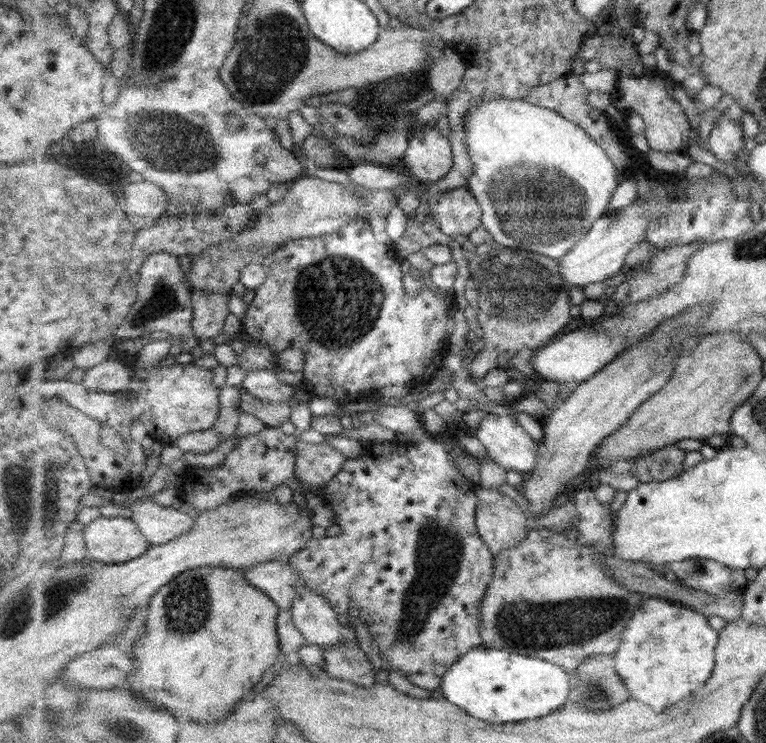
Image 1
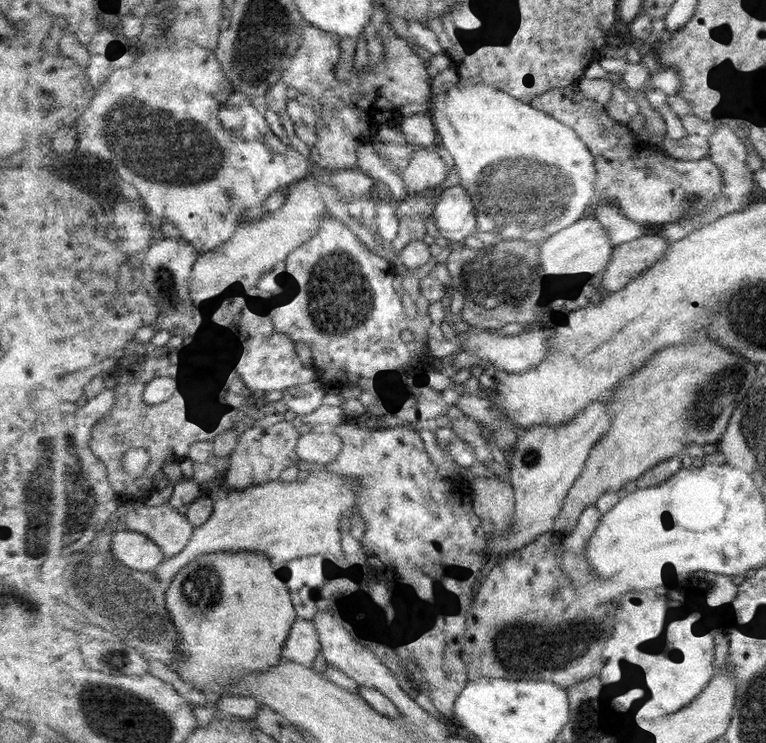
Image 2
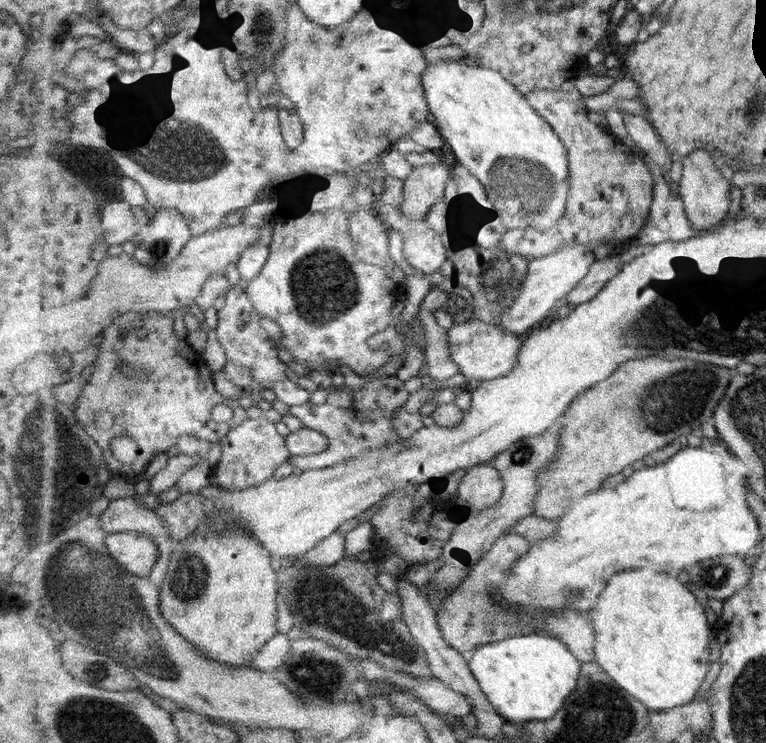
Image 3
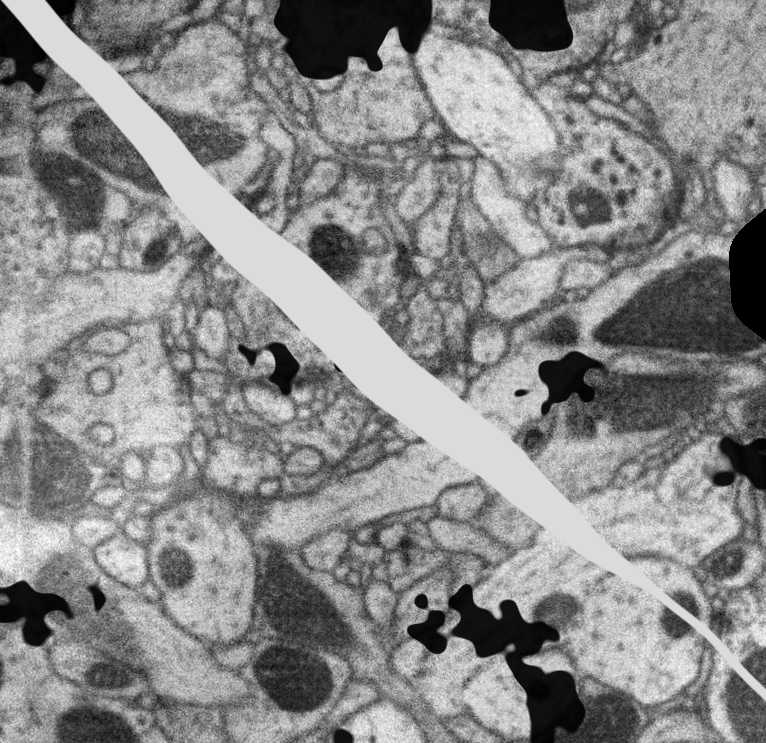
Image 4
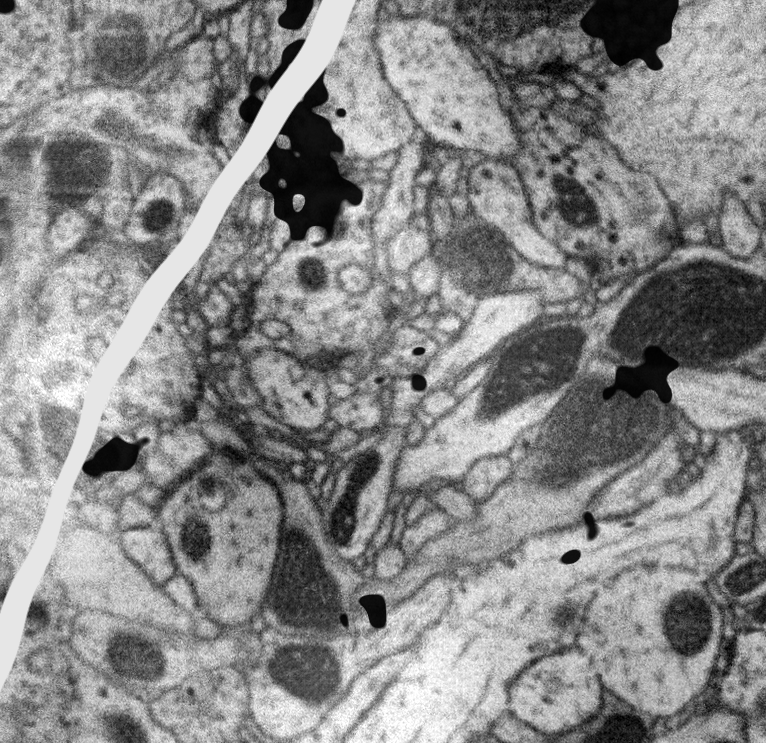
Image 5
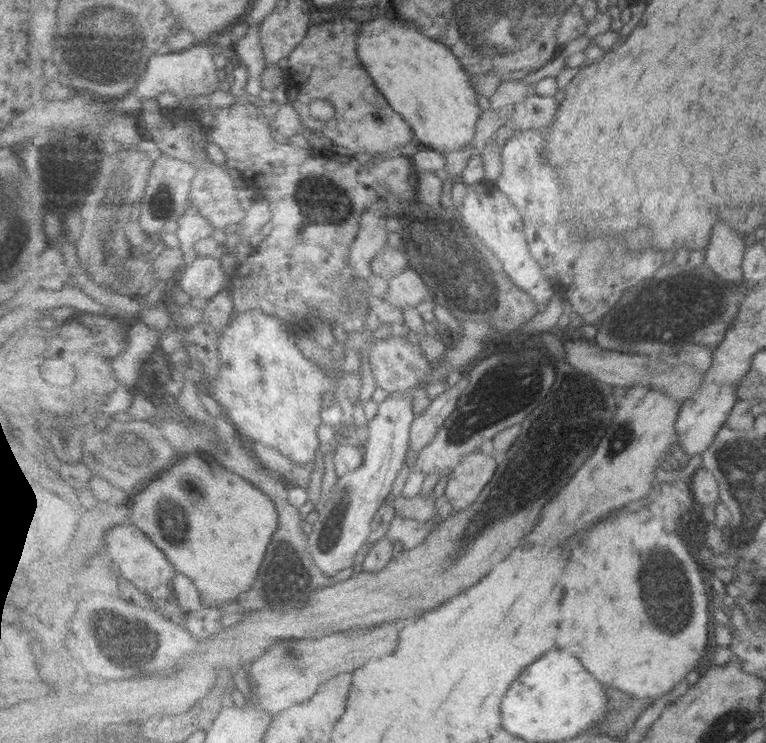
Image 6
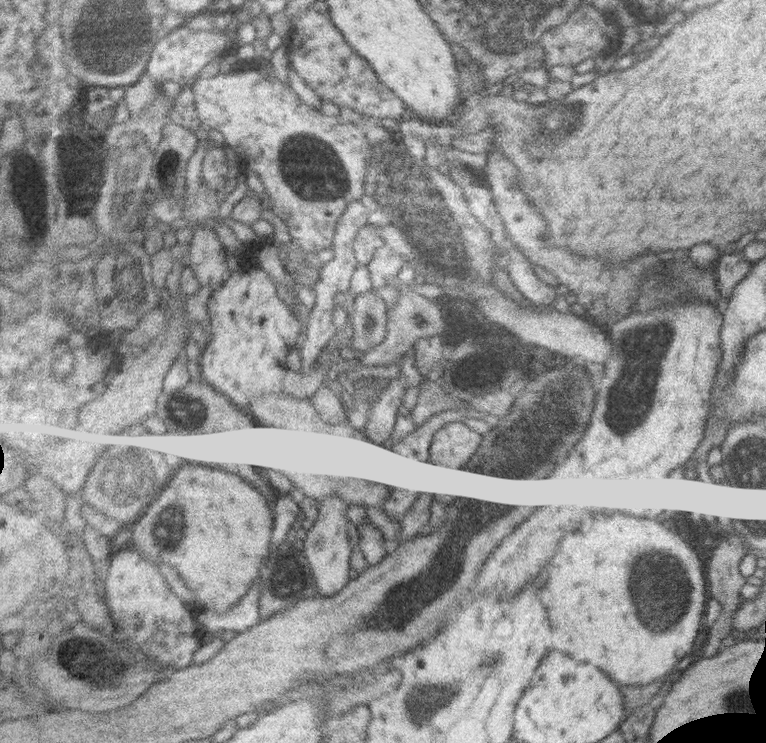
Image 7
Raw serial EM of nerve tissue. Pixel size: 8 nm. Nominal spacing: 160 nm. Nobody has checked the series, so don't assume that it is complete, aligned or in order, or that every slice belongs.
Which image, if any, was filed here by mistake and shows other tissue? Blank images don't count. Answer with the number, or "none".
none

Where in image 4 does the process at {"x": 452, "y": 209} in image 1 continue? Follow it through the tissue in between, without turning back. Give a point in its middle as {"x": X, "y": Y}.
{"x": 508, "y": 215}

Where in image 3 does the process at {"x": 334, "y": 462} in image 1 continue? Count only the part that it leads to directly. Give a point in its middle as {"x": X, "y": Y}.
{"x": 304, "y": 442}

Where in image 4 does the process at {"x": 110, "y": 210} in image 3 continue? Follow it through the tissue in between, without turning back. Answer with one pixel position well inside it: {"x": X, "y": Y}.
{"x": 86, "y": 247}

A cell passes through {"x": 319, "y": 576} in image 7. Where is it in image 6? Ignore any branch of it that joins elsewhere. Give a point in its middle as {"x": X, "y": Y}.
{"x": 344, "y": 526}

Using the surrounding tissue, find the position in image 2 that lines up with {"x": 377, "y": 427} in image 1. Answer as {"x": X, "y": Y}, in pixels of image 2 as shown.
{"x": 381, "y": 418}

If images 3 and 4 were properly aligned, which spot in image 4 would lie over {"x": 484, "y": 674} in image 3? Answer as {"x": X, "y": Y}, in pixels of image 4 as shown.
{"x": 467, "y": 701}

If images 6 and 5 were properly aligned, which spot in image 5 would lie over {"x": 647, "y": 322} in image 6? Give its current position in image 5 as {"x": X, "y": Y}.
{"x": 666, "y": 318}

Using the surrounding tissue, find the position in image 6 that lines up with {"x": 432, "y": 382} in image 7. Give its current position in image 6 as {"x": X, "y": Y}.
{"x": 450, "y": 418}

